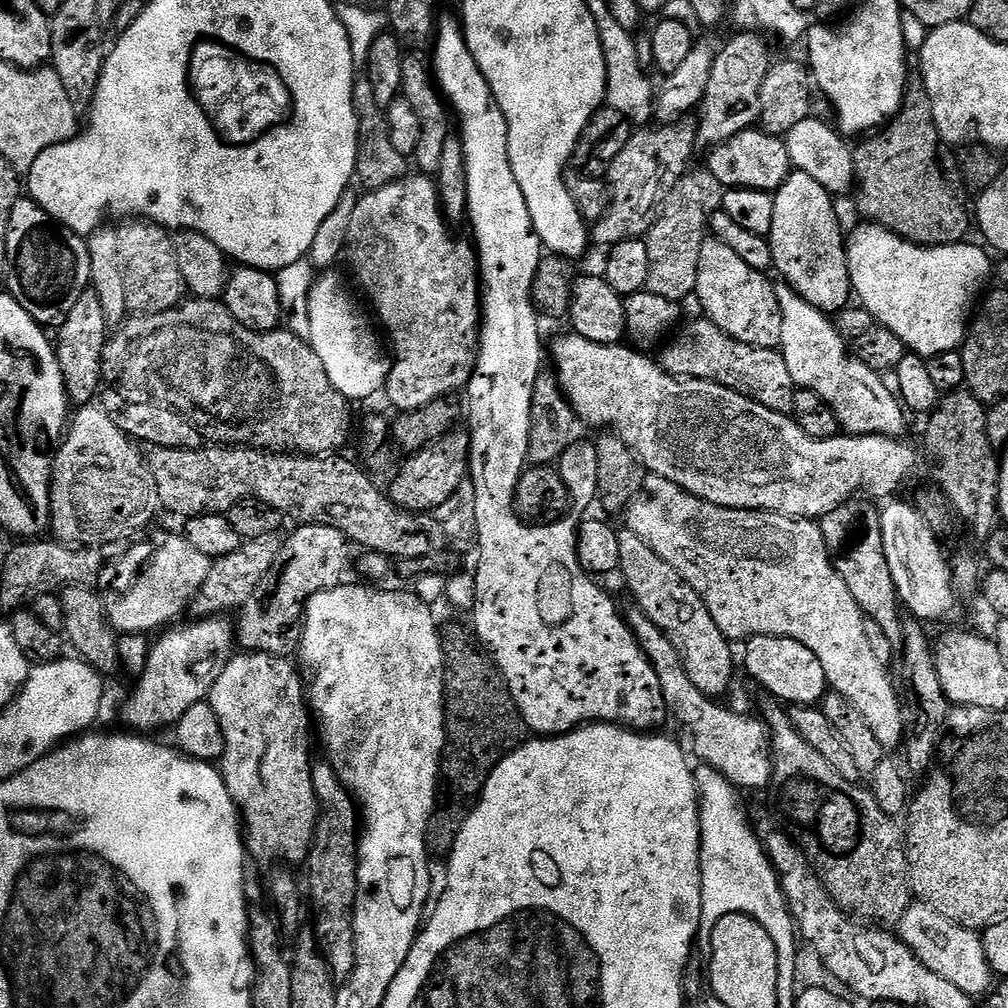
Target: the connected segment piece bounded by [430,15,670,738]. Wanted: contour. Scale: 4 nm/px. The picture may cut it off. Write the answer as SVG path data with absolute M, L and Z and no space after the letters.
M452 16L439 17L431 52L430 72L435 87L450 105L455 119L456 116L460 119L458 135L464 147L468 183L466 211L472 223L471 239L478 253L482 285L480 349L476 351L476 369L466 389L467 427L470 429L468 476L473 482L476 519L474 544L476 540L480 547L480 561L474 567L476 606L470 613L475 639L511 690L523 727L527 731L529 728L537 737L560 736L581 724L593 722L619 724L633 730L659 729L656 727L670 716L660 679L641 651L622 612L620 616L611 594L603 592L596 585L599 583L580 564L576 553L577 521L561 518L533 526L521 520L515 509L516 487L522 471L520 460L528 460L528 422L532 415L530 386L542 374L543 368L540 367L544 360L546 364L546 344L540 341L542 320L532 297L532 283L542 257L542 245L534 230L522 186L518 186L518 178L514 178L514 170L510 166L506 118L482 70L478 70L474 54L470 54L464 29L457 17L456 20Z

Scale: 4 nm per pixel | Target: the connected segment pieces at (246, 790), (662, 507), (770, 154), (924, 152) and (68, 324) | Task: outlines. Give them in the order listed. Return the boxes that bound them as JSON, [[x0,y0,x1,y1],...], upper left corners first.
[[207,651,318,866],[627,474,905,748],[707,126,794,193],[852,107,970,244],[54,290,110,406]]

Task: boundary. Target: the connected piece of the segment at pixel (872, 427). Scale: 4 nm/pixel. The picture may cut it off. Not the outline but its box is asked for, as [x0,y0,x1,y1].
[775,282,906,437]

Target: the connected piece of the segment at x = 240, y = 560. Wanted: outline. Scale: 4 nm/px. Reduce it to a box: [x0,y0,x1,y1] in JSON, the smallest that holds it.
[190,534,281,618]

